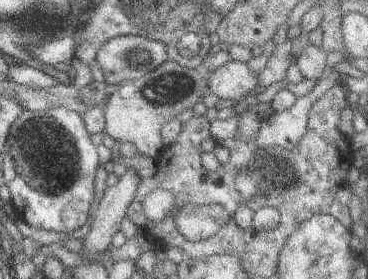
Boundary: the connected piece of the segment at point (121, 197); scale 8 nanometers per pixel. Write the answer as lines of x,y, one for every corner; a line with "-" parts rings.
127,168
118,182
106,187
98,206
92,212
90,229
81,238
81,250
101,253
110,248
111,238
119,231
119,224
134,198
139,175
132,168

